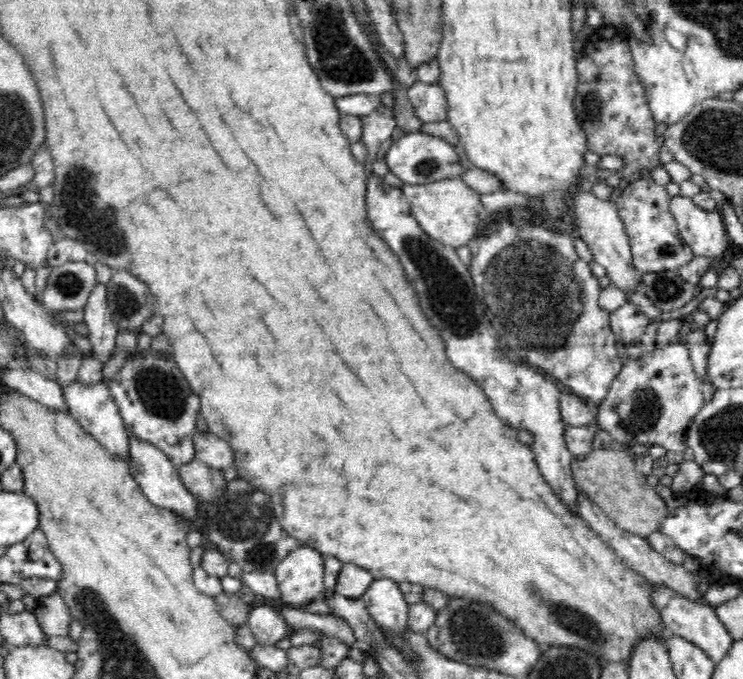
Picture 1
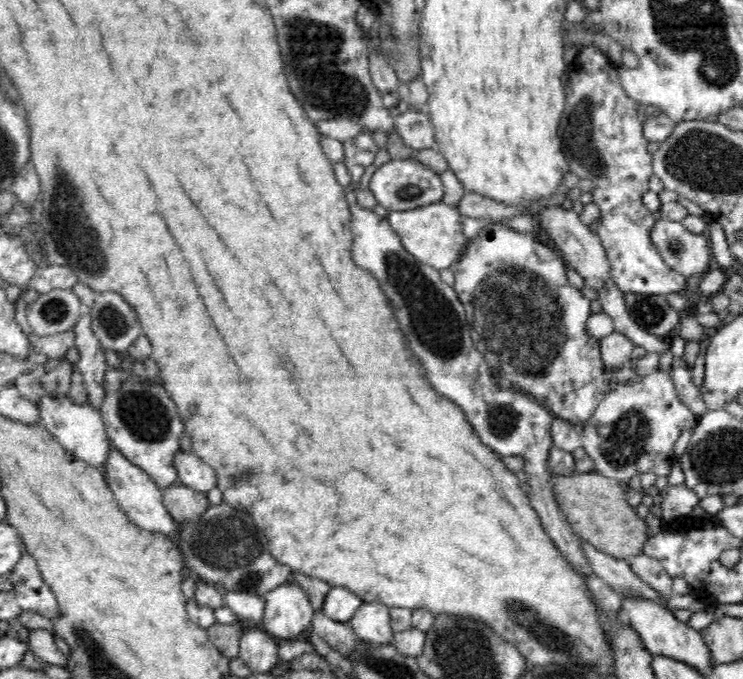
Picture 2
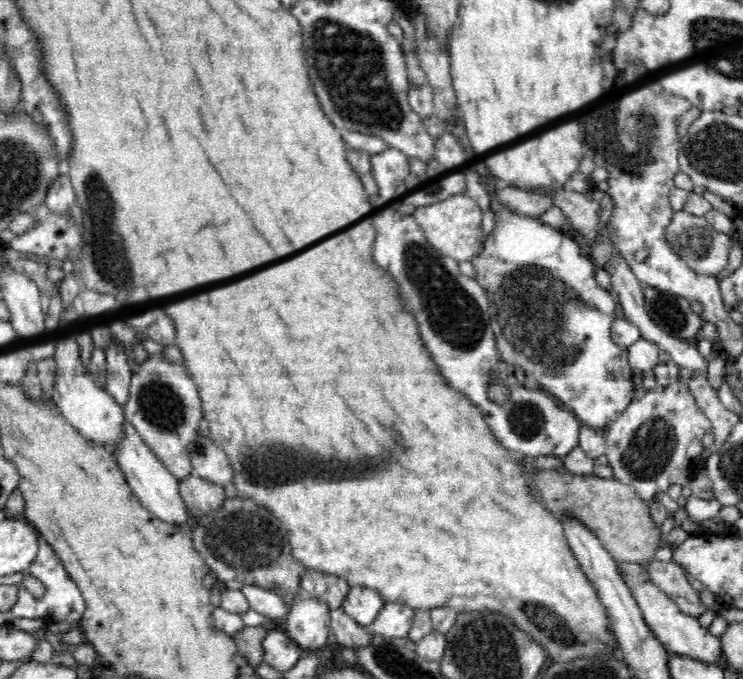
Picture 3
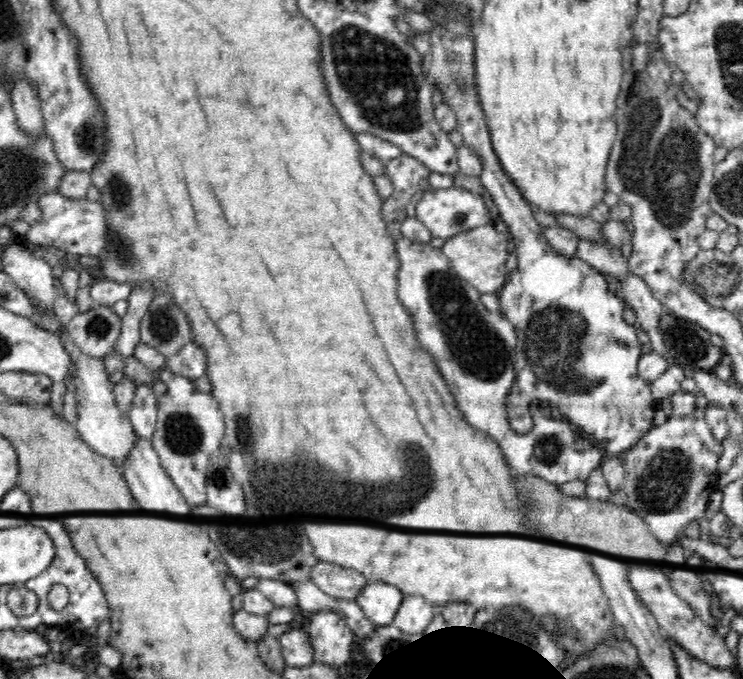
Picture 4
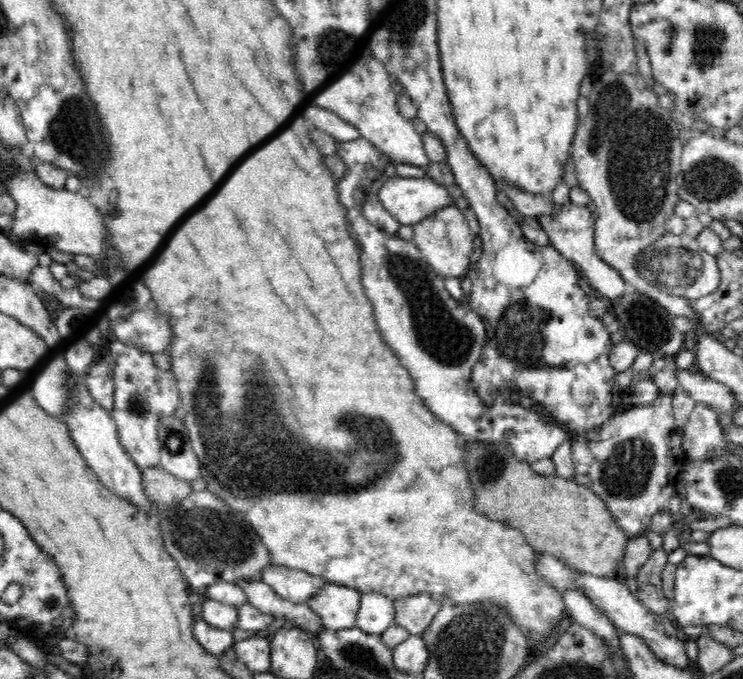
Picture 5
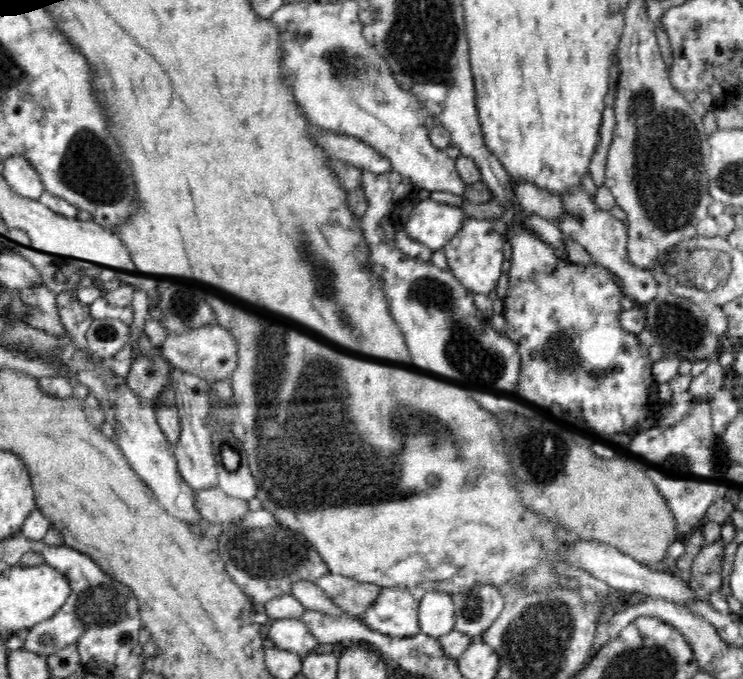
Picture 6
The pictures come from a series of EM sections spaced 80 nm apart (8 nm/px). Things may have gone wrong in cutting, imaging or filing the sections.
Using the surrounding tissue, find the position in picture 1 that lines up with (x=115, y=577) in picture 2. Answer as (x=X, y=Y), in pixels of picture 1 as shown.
(x=126, y=548)

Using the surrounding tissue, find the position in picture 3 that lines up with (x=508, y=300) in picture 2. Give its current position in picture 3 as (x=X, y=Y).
(x=531, y=299)

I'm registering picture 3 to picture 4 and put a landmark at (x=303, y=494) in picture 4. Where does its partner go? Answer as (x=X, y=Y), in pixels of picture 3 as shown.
(x=282, y=457)

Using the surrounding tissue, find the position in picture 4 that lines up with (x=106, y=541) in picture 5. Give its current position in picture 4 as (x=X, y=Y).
(x=150, y=541)

